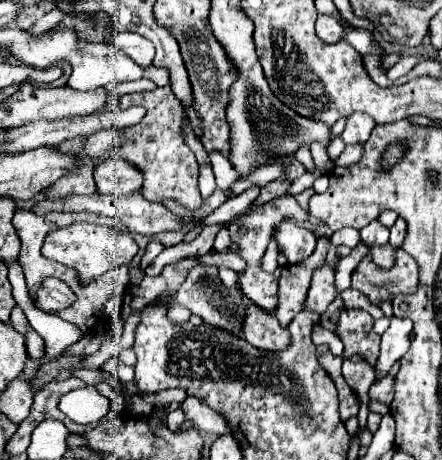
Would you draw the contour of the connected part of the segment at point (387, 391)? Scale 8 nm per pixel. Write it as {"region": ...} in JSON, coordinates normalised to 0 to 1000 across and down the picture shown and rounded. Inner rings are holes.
{"region":[[[896,787],[885,800],[885,813],[857,830],[844,830],[839,843],[835,843],[835,870],[848,870],[848,874],[862,874],[871,883],[885,878],[889,870],[889,817],[898,813],[905,800],[905,789]]]}

